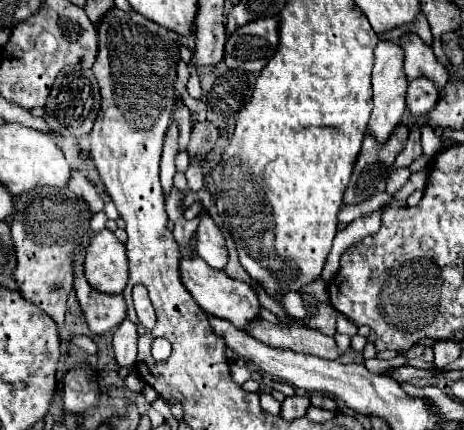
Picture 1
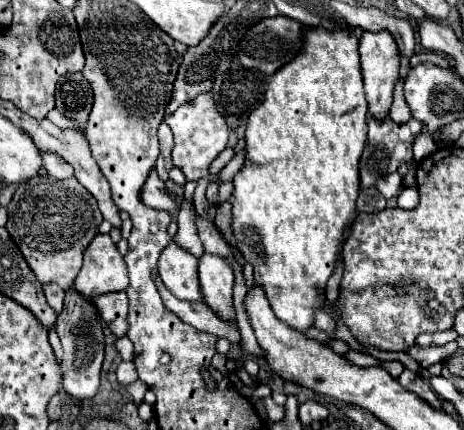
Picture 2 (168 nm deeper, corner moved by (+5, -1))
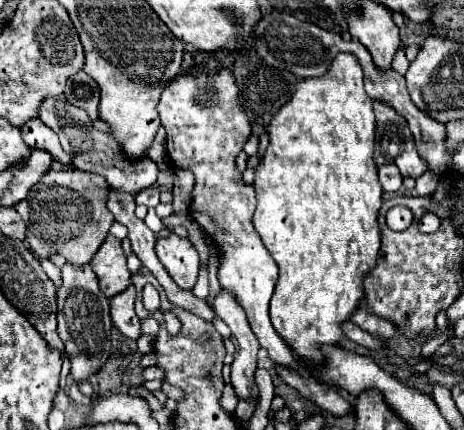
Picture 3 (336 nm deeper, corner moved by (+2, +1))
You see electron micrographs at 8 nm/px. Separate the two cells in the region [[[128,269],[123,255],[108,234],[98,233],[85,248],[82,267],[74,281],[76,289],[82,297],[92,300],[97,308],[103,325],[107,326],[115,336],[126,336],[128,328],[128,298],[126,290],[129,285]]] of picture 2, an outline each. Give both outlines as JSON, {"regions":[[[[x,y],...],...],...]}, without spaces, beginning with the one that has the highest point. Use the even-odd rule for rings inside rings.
{"regions":[[[[98,233],[85,248],[82,267],[74,281],[74,289],[82,297],[92,299],[126,291],[129,282],[123,255],[108,234]]],[[[126,291],[113,292],[92,298],[103,325],[107,326],[115,336],[126,336],[128,328],[128,298]]]]}

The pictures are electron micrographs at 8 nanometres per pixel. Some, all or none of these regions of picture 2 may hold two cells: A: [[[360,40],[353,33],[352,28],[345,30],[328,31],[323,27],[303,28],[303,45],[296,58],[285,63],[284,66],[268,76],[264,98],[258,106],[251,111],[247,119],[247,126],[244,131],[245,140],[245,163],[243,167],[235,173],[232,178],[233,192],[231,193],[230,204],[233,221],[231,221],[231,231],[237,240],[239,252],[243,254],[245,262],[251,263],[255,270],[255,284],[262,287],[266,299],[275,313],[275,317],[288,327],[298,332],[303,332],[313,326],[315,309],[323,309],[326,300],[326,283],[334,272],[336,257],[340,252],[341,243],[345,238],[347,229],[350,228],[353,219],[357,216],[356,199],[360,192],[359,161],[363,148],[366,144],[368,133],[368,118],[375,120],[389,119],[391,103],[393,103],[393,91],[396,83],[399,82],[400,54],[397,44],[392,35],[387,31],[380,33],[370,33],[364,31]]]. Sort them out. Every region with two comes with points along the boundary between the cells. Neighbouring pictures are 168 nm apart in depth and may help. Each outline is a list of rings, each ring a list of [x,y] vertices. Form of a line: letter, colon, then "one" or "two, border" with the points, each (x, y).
A: two, border (360, 40), (357, 44), (357, 49), (368, 117)

